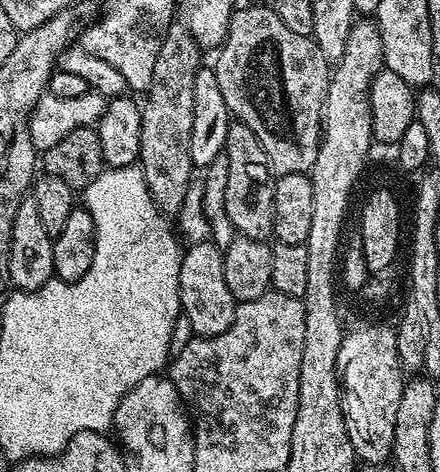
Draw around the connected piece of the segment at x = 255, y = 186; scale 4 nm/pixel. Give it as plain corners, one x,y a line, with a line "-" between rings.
237,121
231,122
226,138
225,155
228,157
228,189
224,189
224,209
228,209
228,221
232,221
235,232
249,239
269,240
274,234
274,180
270,162
252,129

